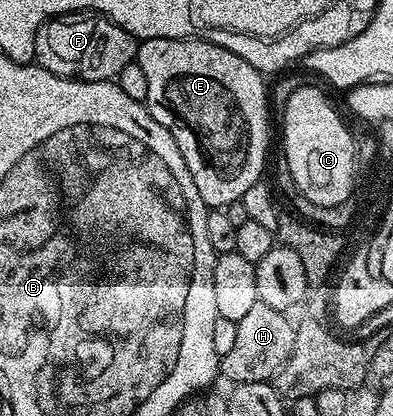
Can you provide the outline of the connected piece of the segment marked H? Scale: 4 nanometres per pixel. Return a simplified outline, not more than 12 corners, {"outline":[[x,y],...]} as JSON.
{"outline":[[257,303],[219,360],[230,385],[272,381],[291,358],[295,324]]}

